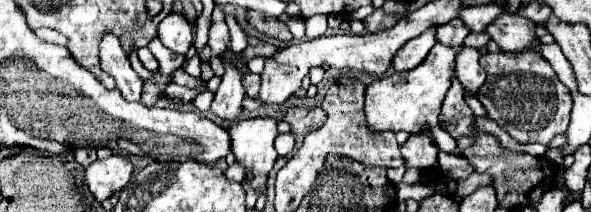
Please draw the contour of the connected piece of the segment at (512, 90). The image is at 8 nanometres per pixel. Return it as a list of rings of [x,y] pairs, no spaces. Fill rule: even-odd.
[[[502,51],[486,53],[480,57],[480,65],[488,77],[478,91],[478,101],[484,105],[486,115],[508,131],[510,137],[518,143],[548,145],[558,133],[566,133],[572,97],[540,51],[522,51],[516,55],[506,55]]]

